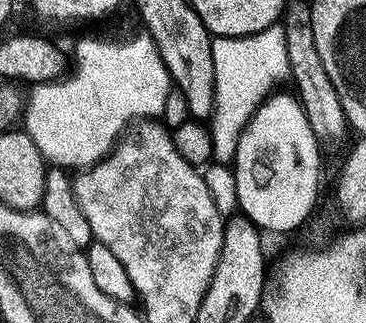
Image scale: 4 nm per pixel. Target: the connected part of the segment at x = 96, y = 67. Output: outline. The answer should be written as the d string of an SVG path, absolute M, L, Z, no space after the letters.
M142 36L143 38L131 38L128 42L102 42L99 38L91 38L88 42L83 42L75 50L75 71L64 77L58 82L48 82L39 84L34 87L35 92L30 94L29 101L25 106L25 133L33 140L33 144L37 144L37 148L41 148L44 158L55 168L72 168L76 166L76 171L82 172L90 170L98 162L107 161L112 150L115 149L117 143L134 127L136 124L144 120L162 119L165 112L165 104L169 100L173 89L173 83L169 72L165 68L165 64L159 55L159 49L155 46L155 41L150 36Z

